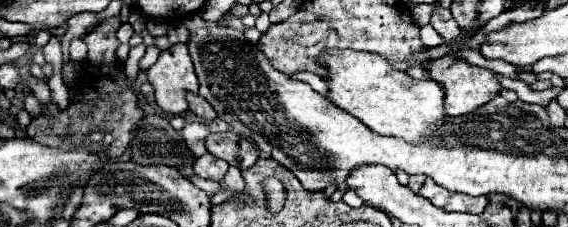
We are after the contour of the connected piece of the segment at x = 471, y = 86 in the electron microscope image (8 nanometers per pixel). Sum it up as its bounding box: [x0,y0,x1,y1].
[425,56,501,116]

